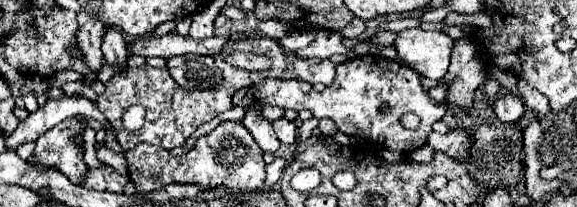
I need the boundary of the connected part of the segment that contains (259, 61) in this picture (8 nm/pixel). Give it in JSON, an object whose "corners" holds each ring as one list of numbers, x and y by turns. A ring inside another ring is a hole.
{"corners":[[235,50,223,58,227,64,243,70,269,70,269,58,260,54,244,54]]}

